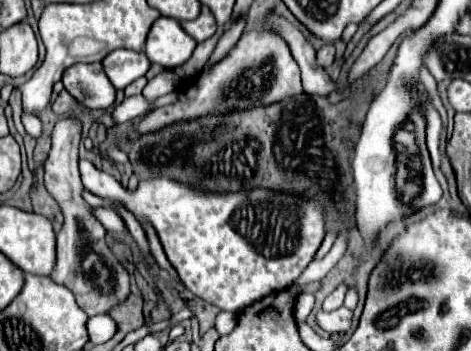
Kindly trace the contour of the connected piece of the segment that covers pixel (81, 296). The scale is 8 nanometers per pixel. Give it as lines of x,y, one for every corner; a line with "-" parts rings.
62,119
56,123
52,133
52,149
44,163
44,185
48,193
58,201
64,225
56,235
56,269
50,275
56,283
68,287
80,309
88,315
108,313
112,307
122,305
130,297
130,275
124,265
118,261
114,251
106,243
106,229
92,215
92,207
84,201
84,185
78,173
78,143
80,143
80,121
78,119

